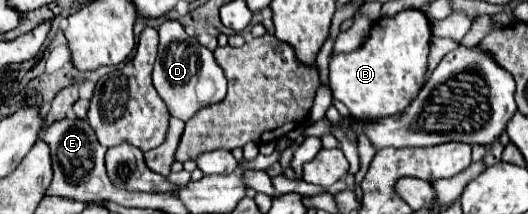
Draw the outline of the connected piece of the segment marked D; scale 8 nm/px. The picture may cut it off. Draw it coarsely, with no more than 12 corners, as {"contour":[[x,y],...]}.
{"contour":[[177,19],[159,27],[153,85],[187,121],[223,101],[213,51]]}

